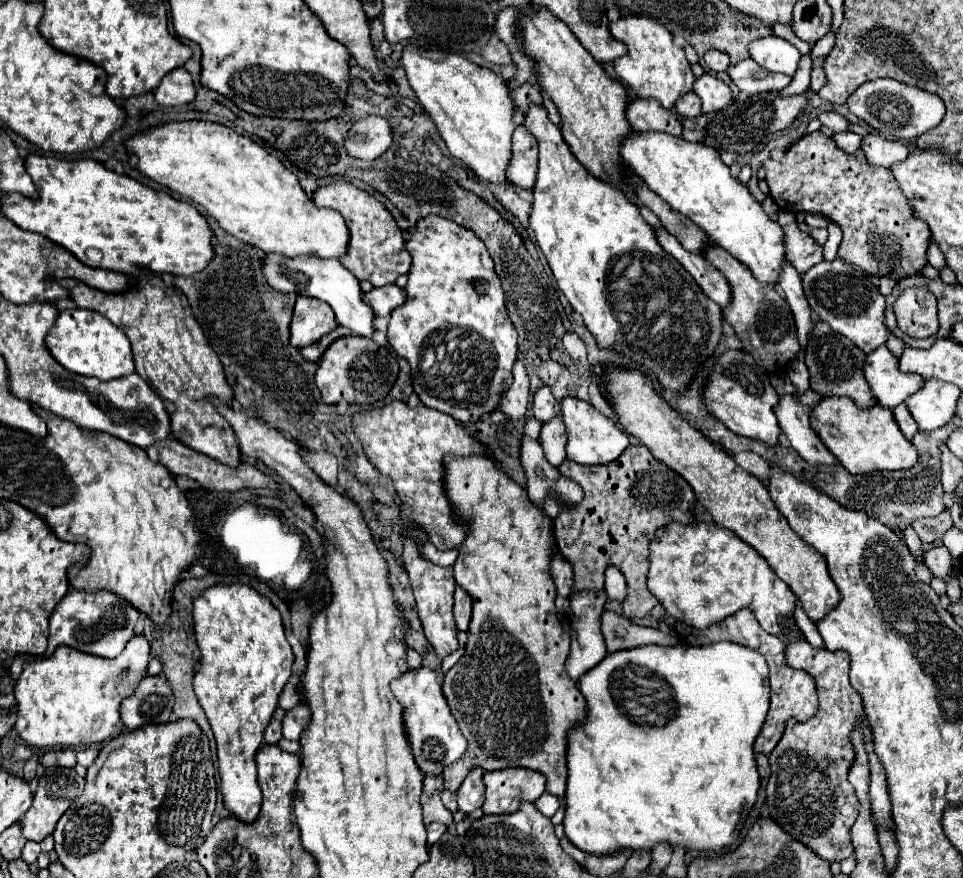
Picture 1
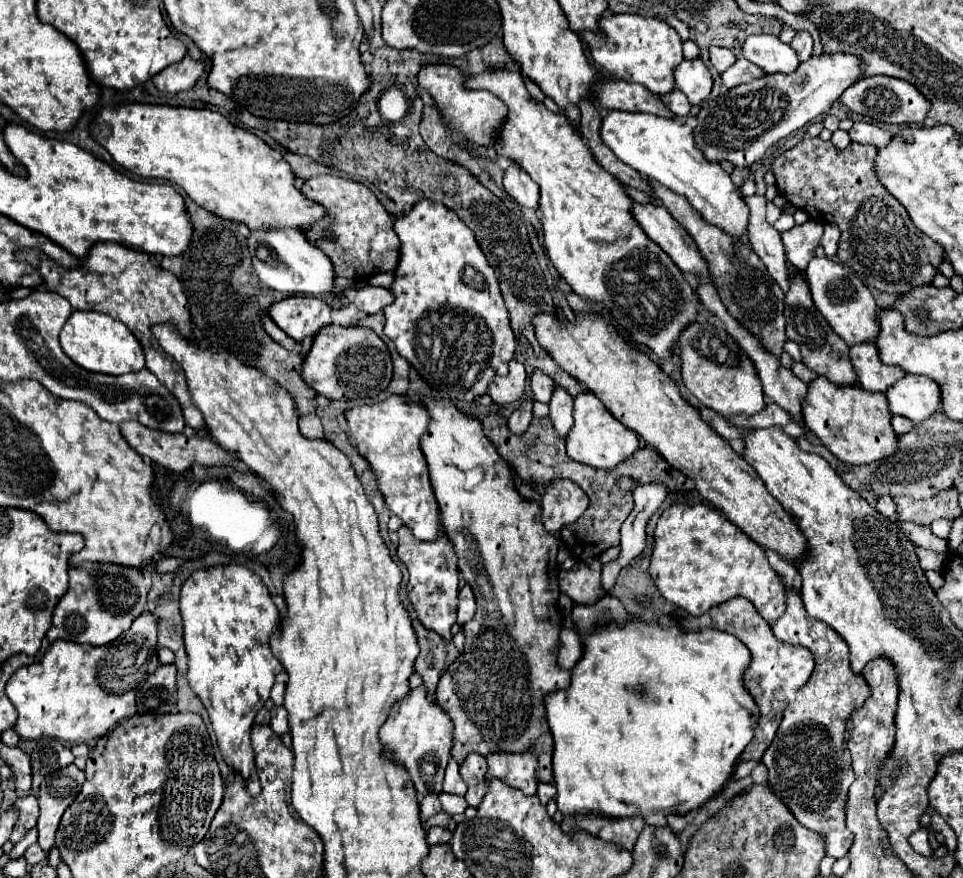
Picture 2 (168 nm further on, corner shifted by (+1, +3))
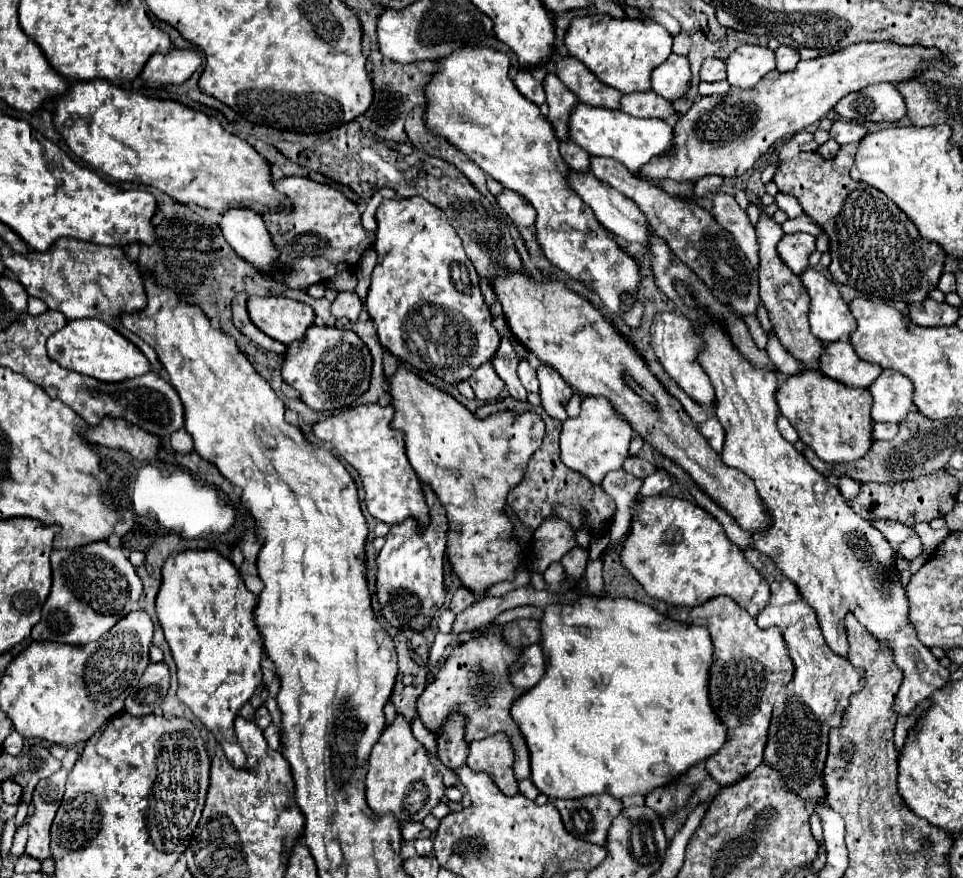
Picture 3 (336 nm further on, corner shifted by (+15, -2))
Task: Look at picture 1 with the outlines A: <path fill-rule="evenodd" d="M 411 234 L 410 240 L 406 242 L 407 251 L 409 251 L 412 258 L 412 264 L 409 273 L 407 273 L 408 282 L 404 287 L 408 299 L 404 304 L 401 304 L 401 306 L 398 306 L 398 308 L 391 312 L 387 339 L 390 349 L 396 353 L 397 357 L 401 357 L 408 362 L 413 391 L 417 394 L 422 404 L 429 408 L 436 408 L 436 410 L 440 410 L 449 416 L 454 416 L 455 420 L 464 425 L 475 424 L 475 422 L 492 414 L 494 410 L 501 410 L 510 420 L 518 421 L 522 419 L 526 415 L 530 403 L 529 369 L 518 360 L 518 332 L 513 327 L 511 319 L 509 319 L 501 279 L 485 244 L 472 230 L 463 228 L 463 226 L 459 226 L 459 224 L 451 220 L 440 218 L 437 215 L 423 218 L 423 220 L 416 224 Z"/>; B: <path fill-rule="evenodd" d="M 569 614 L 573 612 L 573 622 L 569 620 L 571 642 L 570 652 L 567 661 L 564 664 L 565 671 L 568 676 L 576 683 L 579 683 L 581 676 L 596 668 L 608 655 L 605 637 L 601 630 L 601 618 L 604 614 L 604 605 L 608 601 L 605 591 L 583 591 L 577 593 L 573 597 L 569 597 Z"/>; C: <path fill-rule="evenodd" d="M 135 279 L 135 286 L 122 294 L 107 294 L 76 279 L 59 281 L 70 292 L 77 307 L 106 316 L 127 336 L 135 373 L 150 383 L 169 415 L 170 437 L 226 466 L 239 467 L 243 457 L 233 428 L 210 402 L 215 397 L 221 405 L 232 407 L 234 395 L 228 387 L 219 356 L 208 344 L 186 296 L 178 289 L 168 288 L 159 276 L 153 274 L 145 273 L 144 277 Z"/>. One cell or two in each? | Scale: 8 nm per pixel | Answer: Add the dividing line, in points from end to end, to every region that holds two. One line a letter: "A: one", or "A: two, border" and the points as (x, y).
A: two, border (517, 358), (512, 365), (511, 379), (501, 395), (498, 409)
B: one
C: one

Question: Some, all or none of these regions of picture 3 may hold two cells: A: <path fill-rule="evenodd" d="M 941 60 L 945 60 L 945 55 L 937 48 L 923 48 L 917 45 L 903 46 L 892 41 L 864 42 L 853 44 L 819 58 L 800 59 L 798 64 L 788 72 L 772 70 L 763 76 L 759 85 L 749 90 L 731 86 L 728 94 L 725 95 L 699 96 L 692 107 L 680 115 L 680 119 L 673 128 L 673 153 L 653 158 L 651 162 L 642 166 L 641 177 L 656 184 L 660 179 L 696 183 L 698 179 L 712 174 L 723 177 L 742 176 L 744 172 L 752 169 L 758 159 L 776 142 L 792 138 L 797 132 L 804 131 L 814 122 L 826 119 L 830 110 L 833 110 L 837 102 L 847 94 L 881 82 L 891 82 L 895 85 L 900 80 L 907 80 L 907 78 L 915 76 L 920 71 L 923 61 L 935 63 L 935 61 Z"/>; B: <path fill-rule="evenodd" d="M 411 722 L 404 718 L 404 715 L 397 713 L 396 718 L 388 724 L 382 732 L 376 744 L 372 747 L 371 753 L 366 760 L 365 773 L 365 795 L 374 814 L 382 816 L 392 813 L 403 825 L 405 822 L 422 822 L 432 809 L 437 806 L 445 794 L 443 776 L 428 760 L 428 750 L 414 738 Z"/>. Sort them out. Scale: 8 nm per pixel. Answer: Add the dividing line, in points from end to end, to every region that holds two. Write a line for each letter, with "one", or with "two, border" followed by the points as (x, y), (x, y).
A: one
B: one

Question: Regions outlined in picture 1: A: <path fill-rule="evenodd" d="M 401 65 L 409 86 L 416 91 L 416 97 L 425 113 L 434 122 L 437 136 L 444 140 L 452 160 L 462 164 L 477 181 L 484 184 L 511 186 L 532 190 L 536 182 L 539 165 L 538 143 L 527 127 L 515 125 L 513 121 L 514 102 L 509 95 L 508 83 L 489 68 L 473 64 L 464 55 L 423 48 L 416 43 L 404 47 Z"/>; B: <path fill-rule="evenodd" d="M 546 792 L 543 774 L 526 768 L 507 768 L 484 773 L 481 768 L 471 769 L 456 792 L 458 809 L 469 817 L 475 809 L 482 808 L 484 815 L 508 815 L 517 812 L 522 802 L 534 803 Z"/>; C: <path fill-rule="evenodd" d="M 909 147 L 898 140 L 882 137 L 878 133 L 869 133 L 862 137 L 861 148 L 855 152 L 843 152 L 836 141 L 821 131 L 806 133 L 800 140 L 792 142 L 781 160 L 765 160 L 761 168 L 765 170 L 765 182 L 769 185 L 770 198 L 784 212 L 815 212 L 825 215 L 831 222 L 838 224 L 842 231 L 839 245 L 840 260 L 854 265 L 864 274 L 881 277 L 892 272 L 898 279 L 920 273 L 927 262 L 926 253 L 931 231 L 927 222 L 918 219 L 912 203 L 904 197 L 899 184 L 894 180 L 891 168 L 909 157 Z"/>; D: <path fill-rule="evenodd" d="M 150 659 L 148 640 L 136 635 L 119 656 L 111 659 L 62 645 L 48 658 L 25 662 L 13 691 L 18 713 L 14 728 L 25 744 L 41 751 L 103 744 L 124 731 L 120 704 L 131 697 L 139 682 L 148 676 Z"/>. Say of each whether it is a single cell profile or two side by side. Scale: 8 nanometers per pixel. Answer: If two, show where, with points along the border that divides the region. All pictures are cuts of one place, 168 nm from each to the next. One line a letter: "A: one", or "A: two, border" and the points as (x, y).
A: two, border (515, 126), (511, 135), (511, 159), (506, 168), (506, 177), (514, 186)
B: two, border (484, 773), (482, 779), (485, 789), (482, 807)
C: two, border (860, 150), (870, 164), (890, 169)
D: one

